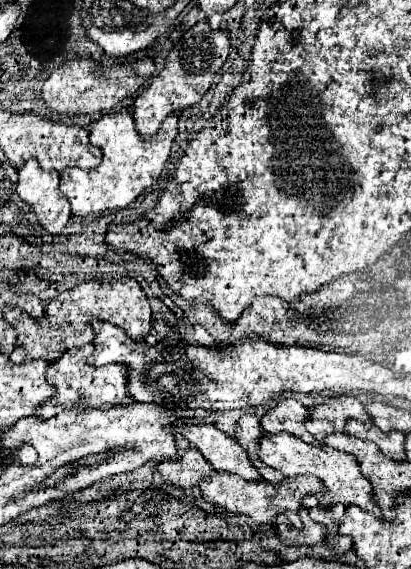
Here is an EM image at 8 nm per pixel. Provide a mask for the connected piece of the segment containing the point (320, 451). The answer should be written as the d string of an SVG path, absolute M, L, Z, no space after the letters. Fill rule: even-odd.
M263 432L261 440L259 440L259 460L267 466L277 468L279 472L283 472L283 476L297 476L297 474L313 474L317 476L325 490L319 496L308 495L302 501L302 506L311 509L319 504L355 504L375 516L381 516L381 510L377 508L377 504L373 504L371 498L371 484L365 480L365 476L359 470L359 462L355 456L347 454L347 452L339 452L335 448L329 446L319 446L319 444L305 444L303 440L299 440L297 436L291 436L287 432L277 432L277 434L269 434Z

